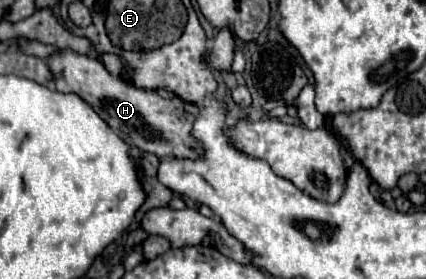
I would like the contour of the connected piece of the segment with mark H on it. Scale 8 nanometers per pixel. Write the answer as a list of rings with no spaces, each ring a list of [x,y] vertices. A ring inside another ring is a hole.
[[[63,49],[47,59],[49,69],[53,71],[55,89],[61,93],[75,93],[85,103],[89,103],[105,123],[131,139],[141,151],[153,153],[157,157],[173,155],[173,157],[189,157],[195,159],[201,155],[201,145],[191,135],[191,125],[195,115],[199,113],[197,105],[185,103],[179,97],[163,99],[157,91],[137,89],[131,83],[113,77],[99,59],[89,55],[79,55],[75,51]]]

